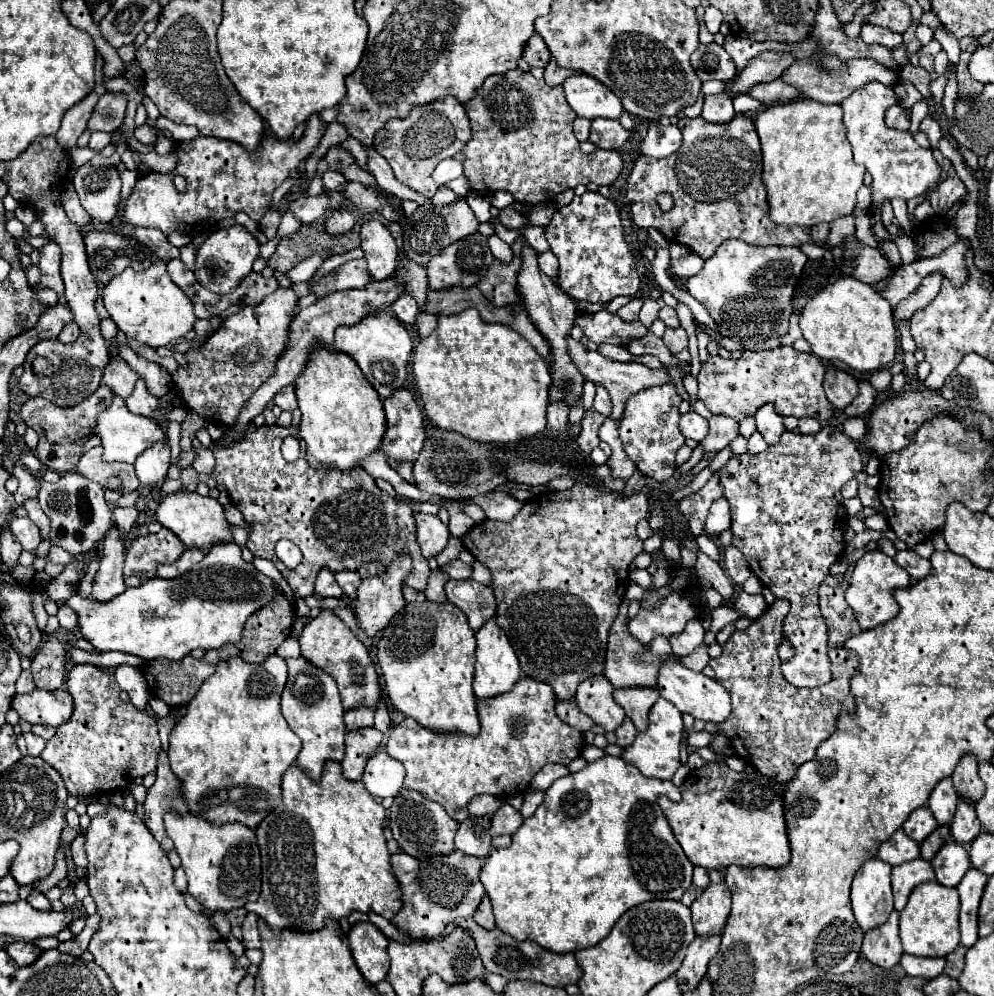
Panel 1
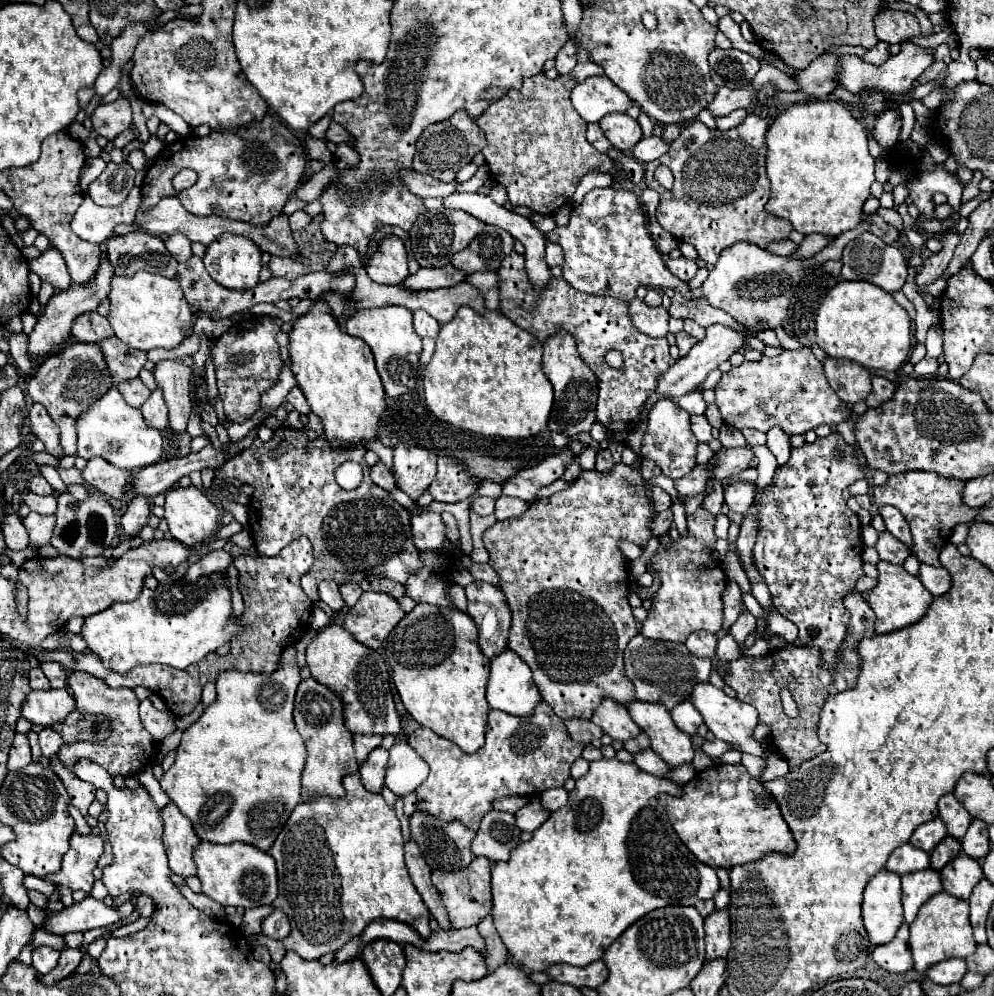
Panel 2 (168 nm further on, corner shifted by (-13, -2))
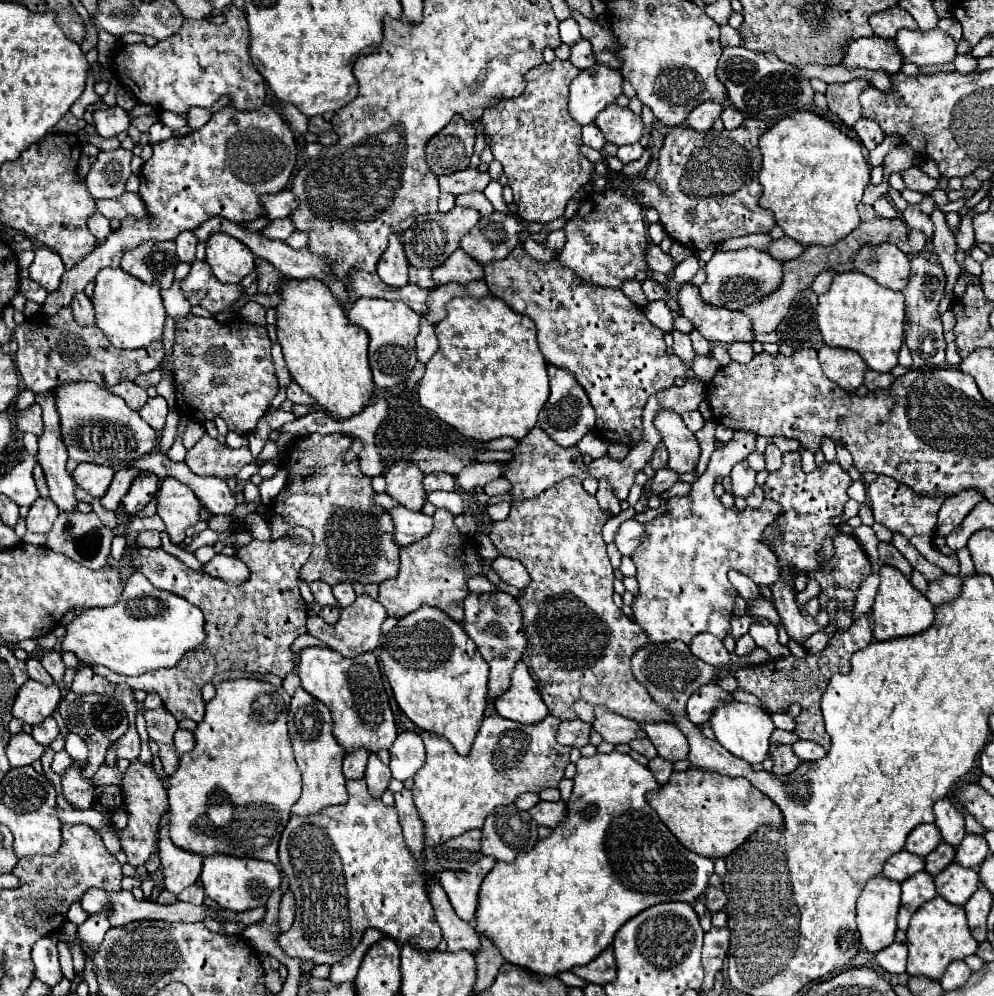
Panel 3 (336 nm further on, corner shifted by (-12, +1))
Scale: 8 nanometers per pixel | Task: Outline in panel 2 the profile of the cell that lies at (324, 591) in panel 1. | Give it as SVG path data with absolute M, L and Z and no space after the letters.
M324 579L318 585L318 593L320 593L320 601L330 605L334 611L342 611L346 607L346 603L338 591L338 583L334 583L332 579Z

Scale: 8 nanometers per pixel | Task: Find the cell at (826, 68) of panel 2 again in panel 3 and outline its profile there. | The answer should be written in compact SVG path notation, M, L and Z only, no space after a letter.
M871 36L871 38L859 38L855 40L843 62L845 66L861 66L869 70L881 70L881 68L901 68L901 52L897 50L895 40L885 40L881 36Z

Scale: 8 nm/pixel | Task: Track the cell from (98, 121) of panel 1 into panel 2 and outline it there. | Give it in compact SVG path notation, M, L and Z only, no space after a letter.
M118 97L112 103L104 103L96 107L96 111L92 113L94 131L106 137L108 141L112 141L122 131L126 131L130 123L132 123L132 107L130 107L130 101L124 97Z

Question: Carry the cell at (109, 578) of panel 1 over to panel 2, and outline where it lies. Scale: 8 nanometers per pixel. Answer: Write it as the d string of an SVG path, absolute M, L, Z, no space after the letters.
M136 497L130 501L126 513L122 515L122 529L124 529L124 535L128 535L130 539L134 535L140 533L140 529L148 523L148 515L150 515L150 505L148 505L148 499L146 497Z

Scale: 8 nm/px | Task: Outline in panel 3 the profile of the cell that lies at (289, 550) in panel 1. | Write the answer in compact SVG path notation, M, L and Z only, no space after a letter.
M279 538L271 542L253 540L249 546L239 548L241 560L251 570L249 580L241 586L229 586L223 580L187 568L187 564L167 554L163 548L151 550L141 548L137 546L137 542L133 542L129 546L129 566L145 574L155 588L167 592L171 590L173 594L201 608L205 616L207 638L201 648L187 652L181 658L181 664L175 664L173 668L145 672L135 678L109 672L101 666L93 666L93 672L113 684L127 682L133 690L145 690L147 694L155 692L161 696L165 708L177 720L191 718L195 722L201 722L205 714L205 700L201 696L201 688L219 672L243 668L263 674L269 672L285 678L297 666L297 652L291 650L293 640L301 634L307 634L307 604L299 594L299 570L307 562L309 554L309 544L295 544L291 538Z

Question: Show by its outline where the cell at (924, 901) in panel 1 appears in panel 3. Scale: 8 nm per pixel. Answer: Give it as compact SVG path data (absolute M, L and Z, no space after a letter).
M941 896L931 900L929 904L923 904L915 914L907 928L907 946L909 946L909 958L907 958L907 974L911 976L927 976L931 980L937 980L945 974L947 966L953 960L965 960L967 956L977 952L977 940L971 936L967 928L967 918L963 906L953 906Z

